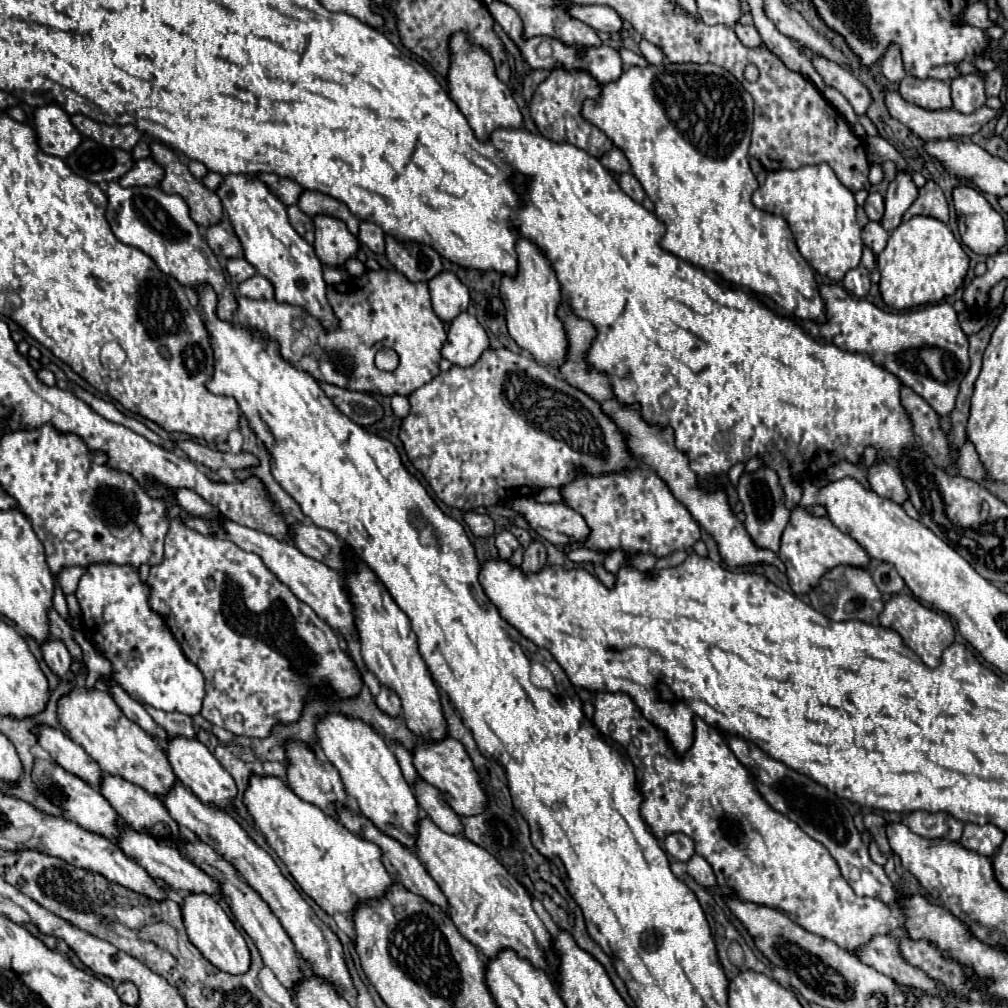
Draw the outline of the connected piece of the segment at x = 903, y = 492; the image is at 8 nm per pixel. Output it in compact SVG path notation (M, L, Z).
M880 463L870 467L868 481L872 485L872 491L878 493L884 499L896 501L898 505L904 505L908 501L908 489L900 477L900 473L890 463Z

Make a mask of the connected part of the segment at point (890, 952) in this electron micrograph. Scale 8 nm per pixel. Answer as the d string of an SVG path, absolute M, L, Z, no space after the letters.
M876 935L870 937L868 943L860 945L856 951L852 951L864 965L874 967L876 971L896 979L902 985L910 985L916 989L922 989L926 993L940 993L940 987L936 981L928 979L920 969L908 965L898 955L898 937L894 935Z

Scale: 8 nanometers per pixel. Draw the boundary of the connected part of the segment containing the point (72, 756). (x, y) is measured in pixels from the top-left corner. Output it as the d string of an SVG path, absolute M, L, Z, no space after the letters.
M36 727L36 733L40 747L46 749L62 769L68 769L68 773L88 781L92 787L100 787L102 769L78 743L52 727Z

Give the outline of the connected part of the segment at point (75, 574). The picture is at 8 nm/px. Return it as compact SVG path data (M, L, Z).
M78 565L68 567L68 569L60 569L60 573L56 575L56 581L62 587L64 595L76 593L76 585L80 583L82 575L84 575L84 567L78 567Z

